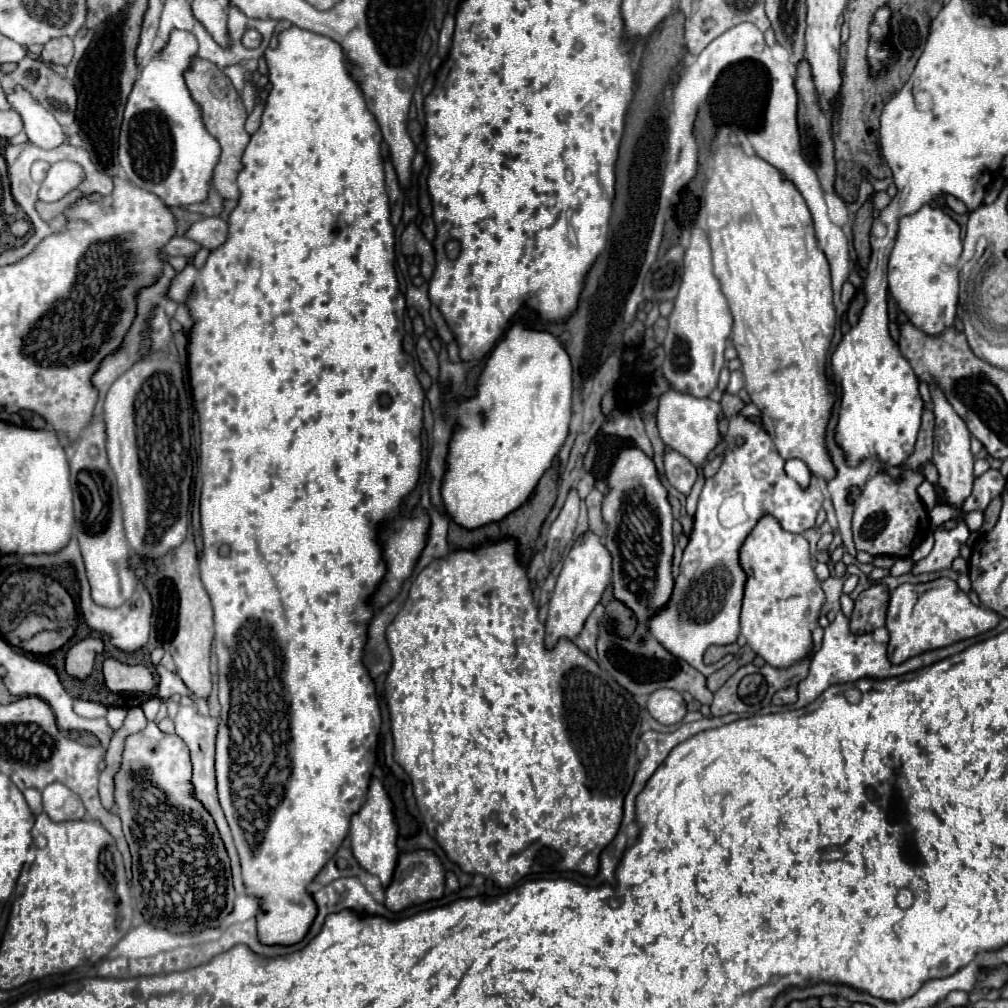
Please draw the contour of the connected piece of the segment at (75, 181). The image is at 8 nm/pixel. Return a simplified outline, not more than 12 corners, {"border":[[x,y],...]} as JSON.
{"border":[[69,160],[49,168],[37,196],[61,200],[79,186],[83,170]]}

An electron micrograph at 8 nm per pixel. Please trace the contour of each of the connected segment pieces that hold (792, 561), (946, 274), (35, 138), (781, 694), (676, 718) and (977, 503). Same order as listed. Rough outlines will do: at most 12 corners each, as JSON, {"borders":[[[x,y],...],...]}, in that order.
{"borders":[[[765,516],[741,548],[741,634],[773,668],[811,654],[809,542]],[[903,216],[889,292],[931,336],[953,326],[961,228]],[[25,88],[7,100],[39,148],[63,144],[63,128]],[[795,688],[779,690],[773,704],[793,704],[797,700]],[[659,688],[647,710],[661,724],[677,724],[687,712],[683,696]],[[999,470],[975,478],[963,512],[981,510],[1003,492],[1007,480]]]}

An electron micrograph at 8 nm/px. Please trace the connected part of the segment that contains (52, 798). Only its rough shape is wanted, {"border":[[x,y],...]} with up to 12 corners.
{"border":[[59,784],[43,790],[43,808],[51,820],[81,820],[81,802],[69,802]]}

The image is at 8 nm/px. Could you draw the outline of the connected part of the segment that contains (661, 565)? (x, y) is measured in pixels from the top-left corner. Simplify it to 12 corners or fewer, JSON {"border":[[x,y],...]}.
{"border":[[619,452],[603,500],[613,594],[645,624],[673,590],[653,460]]}

